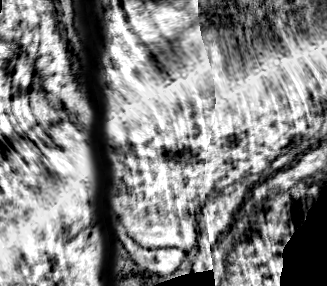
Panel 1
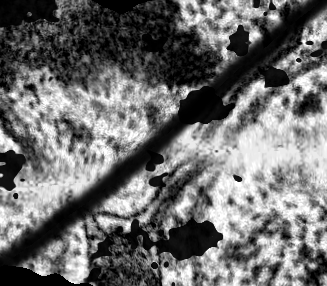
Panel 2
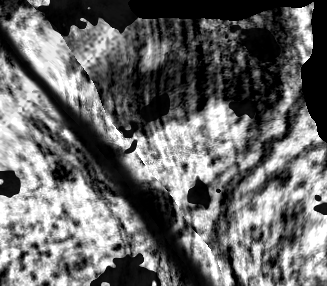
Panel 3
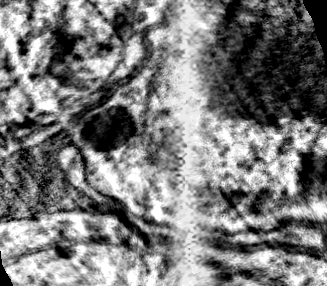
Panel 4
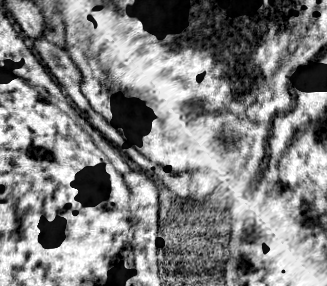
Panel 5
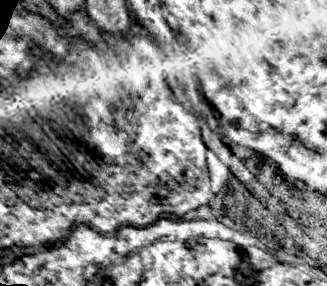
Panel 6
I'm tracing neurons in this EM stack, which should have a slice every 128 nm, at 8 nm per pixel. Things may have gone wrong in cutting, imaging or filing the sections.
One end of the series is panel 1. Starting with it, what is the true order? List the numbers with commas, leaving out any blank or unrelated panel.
1, 2, 3, 4, 5, 6

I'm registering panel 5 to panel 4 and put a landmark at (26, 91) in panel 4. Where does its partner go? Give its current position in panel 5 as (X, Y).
(299, 233)

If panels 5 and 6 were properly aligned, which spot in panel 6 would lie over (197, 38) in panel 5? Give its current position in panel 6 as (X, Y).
(75, 118)

